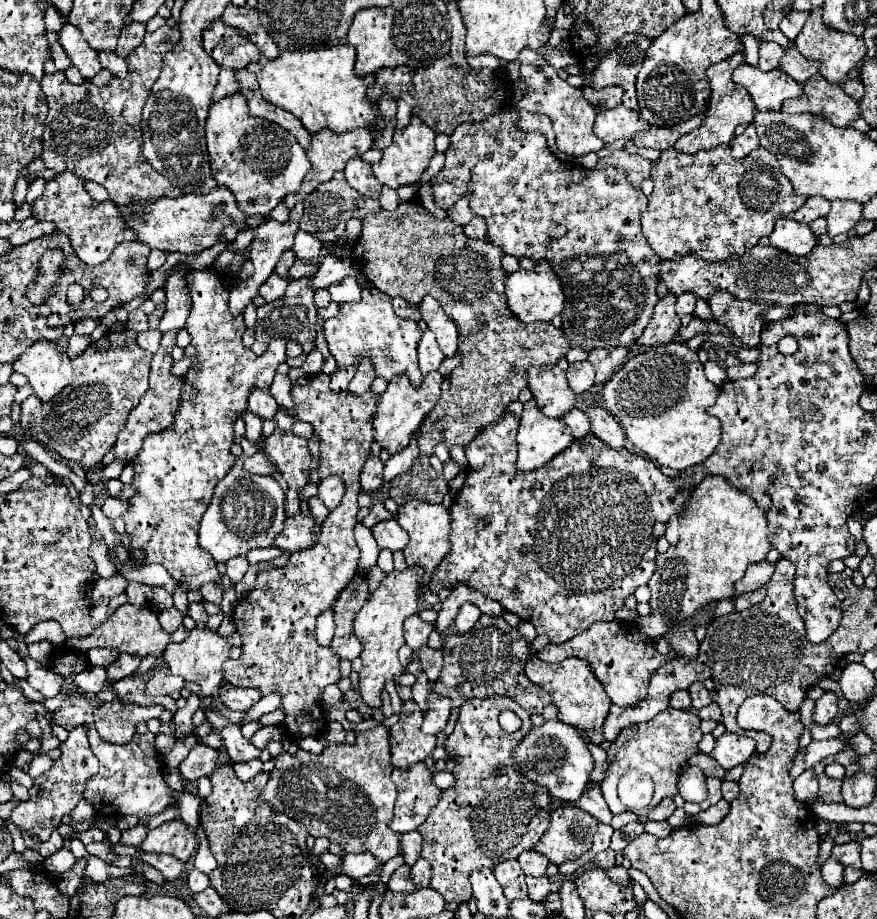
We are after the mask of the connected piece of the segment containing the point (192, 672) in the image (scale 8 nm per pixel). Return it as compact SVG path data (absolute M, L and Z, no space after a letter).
M193 629L193 631L189 631L185 641L169 643L163 653L163 659L167 661L171 673L183 677L185 681L199 683L203 689L203 695L217 695L217 691L221 687L221 677L223 677L221 665L229 659L229 649L231 649L231 645L229 645L227 637L219 635L217 631Z

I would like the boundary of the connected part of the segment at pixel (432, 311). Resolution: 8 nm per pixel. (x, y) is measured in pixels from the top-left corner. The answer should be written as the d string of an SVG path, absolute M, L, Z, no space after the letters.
M429 295L419 303L419 311L421 311L421 317L427 323L427 327L435 333L437 343L439 343L441 351L445 353L445 357L453 357L457 353L457 327L455 327L455 323L445 315L441 305Z

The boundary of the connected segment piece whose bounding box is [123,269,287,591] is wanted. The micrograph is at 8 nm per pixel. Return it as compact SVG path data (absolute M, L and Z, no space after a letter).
M187 269L185 281L189 295L193 299L185 329L191 335L191 343L197 347L197 357L195 357L197 363L191 365L189 371L185 373L185 401L181 403L181 413L177 413L175 427L165 429L159 435L149 435L145 439L141 453L137 455L137 461L133 461L133 469L135 469L133 485L137 487L137 493L129 499L131 507L123 515L123 521L127 533L131 535L131 547L145 549L147 563L161 563L175 581L187 586L188 591L198 590L201 585L211 581L219 581L225 591L227 587L233 587L233 583L225 575L217 573L209 553L205 553L197 545L199 523L211 501L213 487L217 485L217 481L221 481L221 477L225 477L225 473L237 461L237 457L231 453L231 445L235 437L233 423L239 419L241 409L247 409L249 389L253 385L261 385L261 387L271 385L273 375L277 373L277 365L287 361L285 355L287 339L273 339L271 349L267 349L261 357L257 357L251 349L245 349L241 343L241 335L247 327L243 323L243 317L233 317L229 313L227 307L229 291L221 275L217 275L213 269L205 269L205 271Z

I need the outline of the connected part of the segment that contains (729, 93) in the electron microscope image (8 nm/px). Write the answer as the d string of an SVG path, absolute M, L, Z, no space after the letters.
M733 53L729 59L721 61L721 63L715 63L707 69L707 79L709 79L709 85L711 85L711 99L709 99L709 109L707 109L707 117L703 121L703 125L687 135L683 135L679 141L677 141L677 151L683 151L683 153L697 153L699 149L713 149L721 143L729 143L737 125L749 125L753 123L753 117L755 117L755 105L753 105L753 99L749 97L747 89L741 89L741 85L735 85L735 81L731 79L733 71L739 67L739 65L745 65L745 55L743 53Z

